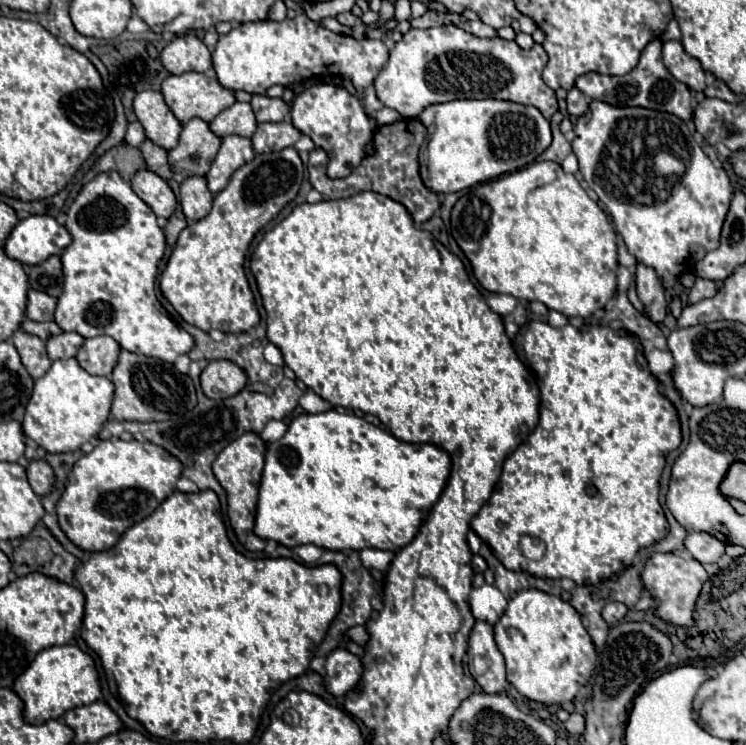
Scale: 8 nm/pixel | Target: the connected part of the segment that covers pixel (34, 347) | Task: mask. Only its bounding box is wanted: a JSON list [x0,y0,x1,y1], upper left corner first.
[10,329,52,379]

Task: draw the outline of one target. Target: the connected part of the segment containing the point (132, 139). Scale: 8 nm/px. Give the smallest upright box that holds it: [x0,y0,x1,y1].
[124,121,146,147]

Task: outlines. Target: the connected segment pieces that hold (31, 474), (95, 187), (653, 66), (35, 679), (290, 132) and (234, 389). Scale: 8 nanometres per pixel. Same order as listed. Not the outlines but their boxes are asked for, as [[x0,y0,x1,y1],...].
[[26,461,54,495],[56,171,196,363],[576,39,692,121],[14,645,102,725],[252,123,302,153],[200,359,248,399]]

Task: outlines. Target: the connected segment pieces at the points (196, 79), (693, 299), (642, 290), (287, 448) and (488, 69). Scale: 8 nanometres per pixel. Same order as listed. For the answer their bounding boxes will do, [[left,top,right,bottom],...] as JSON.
[[162,71,236,123],[688,277,716,303],[636,263,666,323],[254,409,450,551],[374,25,558,119]]

